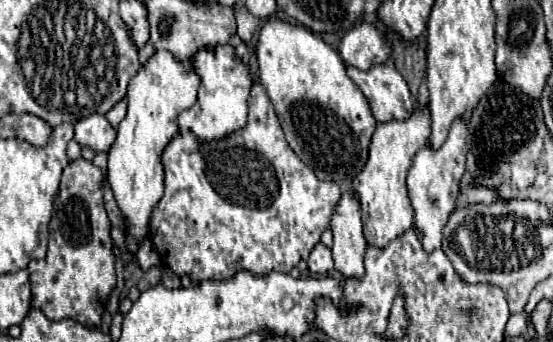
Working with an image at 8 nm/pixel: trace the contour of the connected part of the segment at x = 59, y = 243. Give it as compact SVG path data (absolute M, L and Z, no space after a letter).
M86 159L72 161L62 175L60 191L54 199L50 235L48 235L48 253L42 261L30 261L30 283L32 283L32 307L40 309L48 319L74 319L82 325L100 325L104 305L110 291L114 289L114 257L112 257L112 239L110 239L110 221L102 203L102 179L104 175L96 165Z

